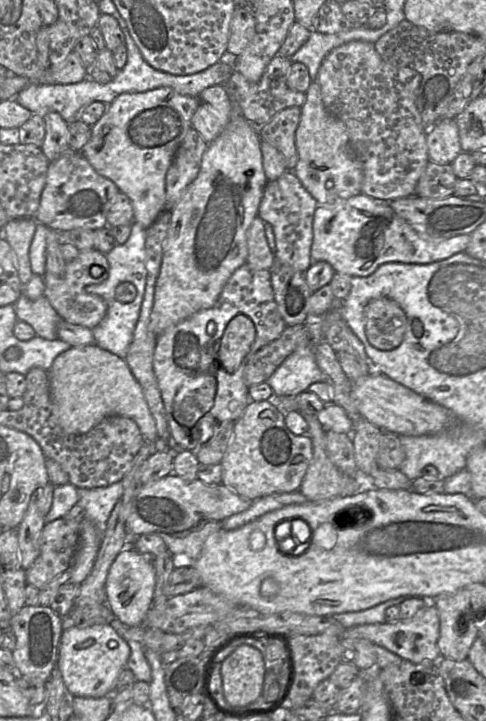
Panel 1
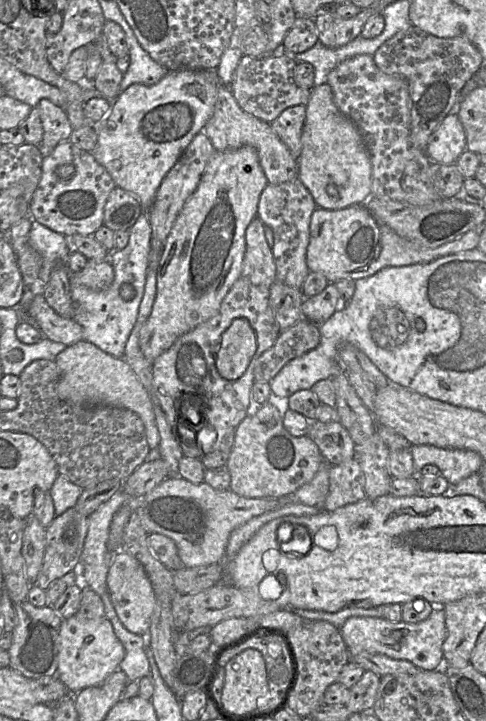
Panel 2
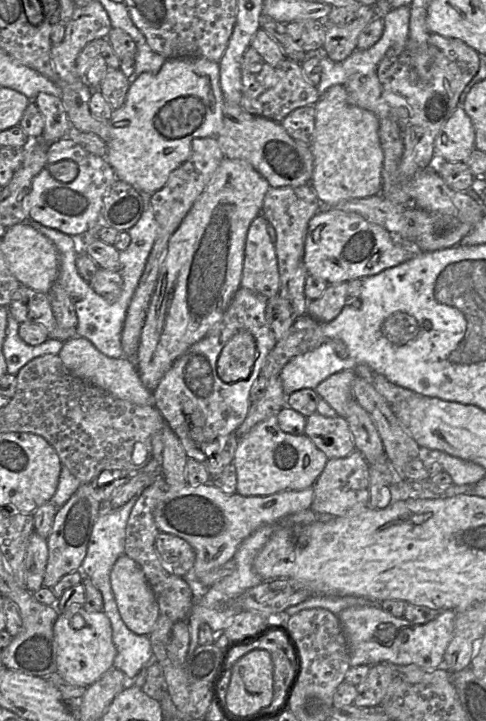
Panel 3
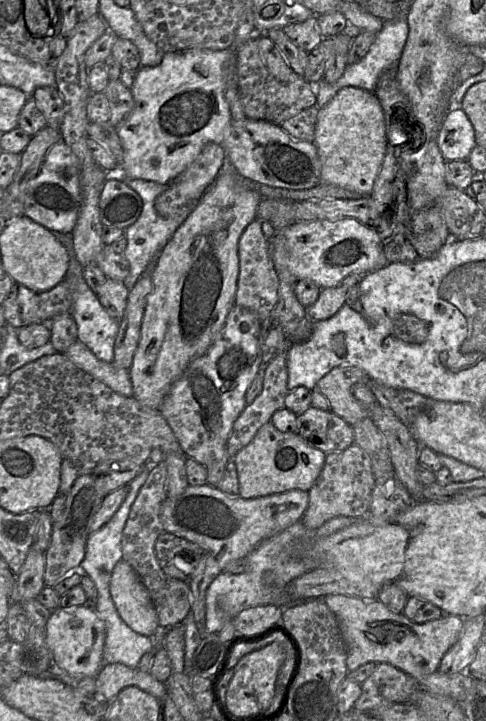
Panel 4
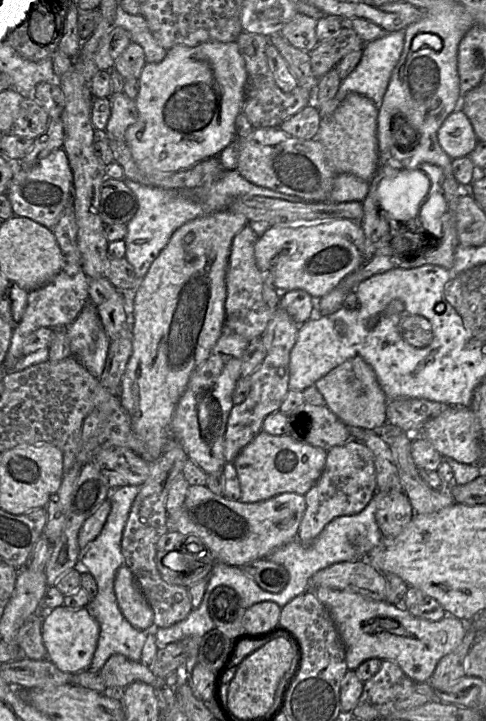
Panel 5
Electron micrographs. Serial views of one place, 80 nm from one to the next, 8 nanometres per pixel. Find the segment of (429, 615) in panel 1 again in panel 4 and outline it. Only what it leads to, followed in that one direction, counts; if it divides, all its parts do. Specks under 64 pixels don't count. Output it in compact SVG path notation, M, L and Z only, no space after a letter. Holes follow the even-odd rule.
M327 595L322 598L328 609L336 617L347 652L347 668L352 672L360 666L374 663L388 663L405 672L414 679L433 674L443 656L458 641L464 619L459 616L444 614L437 620L431 620L422 624L410 621L403 613L391 612L383 603L378 600L364 601L357 597L346 595Z

